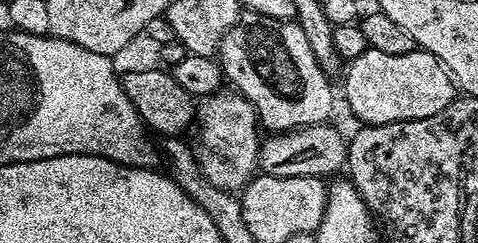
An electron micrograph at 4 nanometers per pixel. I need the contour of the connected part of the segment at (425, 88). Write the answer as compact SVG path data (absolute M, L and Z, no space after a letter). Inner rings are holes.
M369 47L347 64L344 75L344 99L361 120L373 127L394 121L418 121L442 113L458 97L452 74L429 51L413 49L410 53L391 55Z

